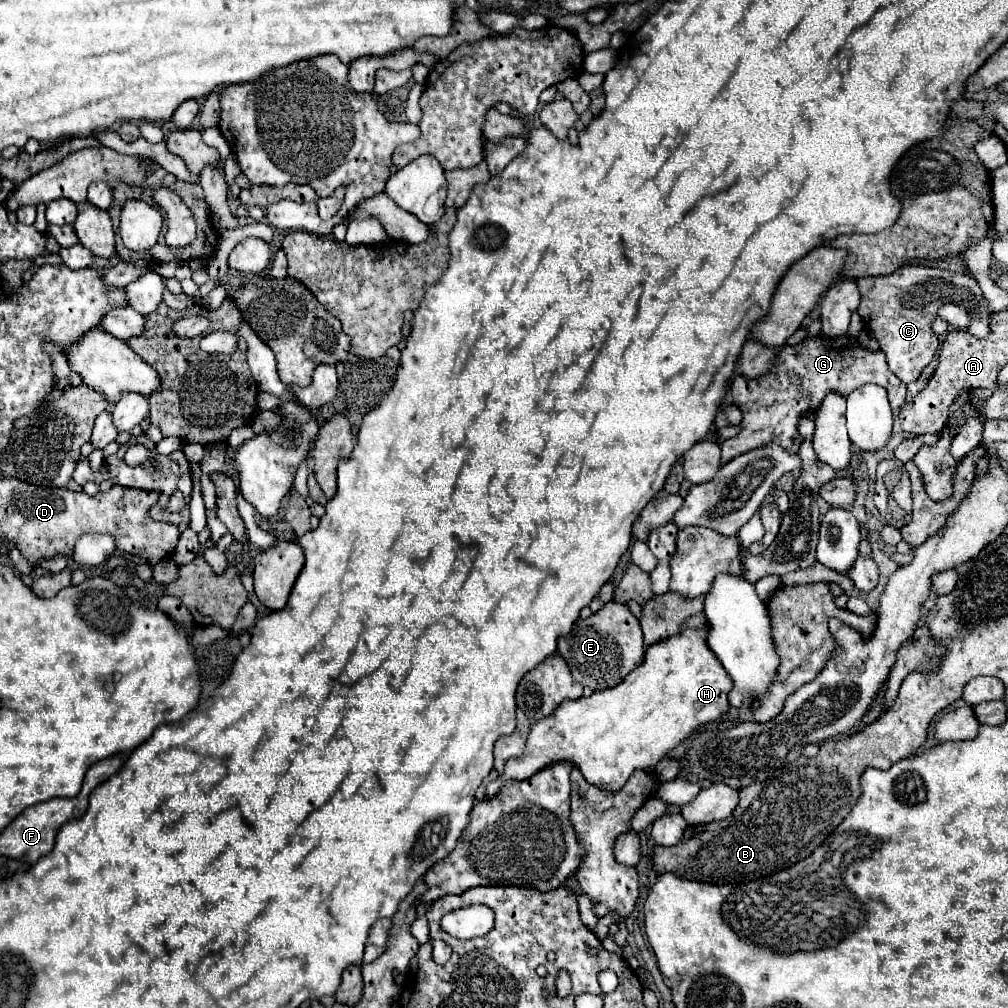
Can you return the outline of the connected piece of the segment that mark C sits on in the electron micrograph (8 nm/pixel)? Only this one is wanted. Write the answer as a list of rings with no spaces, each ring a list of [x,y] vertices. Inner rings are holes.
[[[908,264],[900,266],[900,270],[888,276],[862,278],[858,280],[858,288],[862,296],[858,314],[862,316],[868,330],[878,338],[880,350],[886,354],[890,370],[906,384],[914,382],[922,374],[938,350],[938,340],[930,324],[942,304],[955,302],[968,308],[970,324],[966,332],[972,336],[984,338],[990,332],[992,310],[986,306],[978,282],[966,274],[928,268],[922,264]]]

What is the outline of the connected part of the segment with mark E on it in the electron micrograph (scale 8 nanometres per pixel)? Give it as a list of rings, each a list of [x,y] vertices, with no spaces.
[[[612,600],[590,618],[578,620],[568,636],[558,638],[558,654],[566,660],[574,680],[582,686],[588,686],[592,690],[612,688],[644,662],[640,622],[626,604]]]

